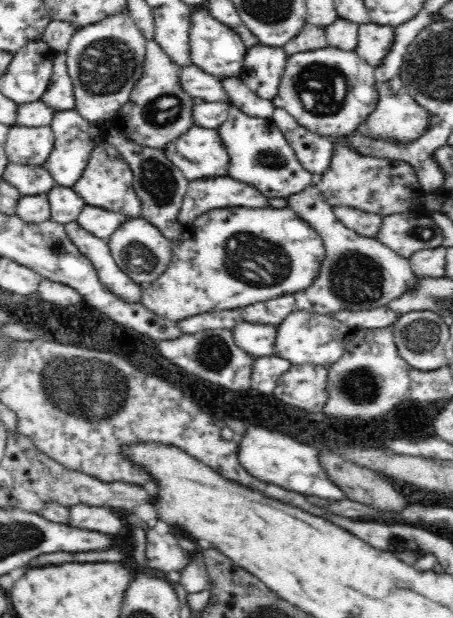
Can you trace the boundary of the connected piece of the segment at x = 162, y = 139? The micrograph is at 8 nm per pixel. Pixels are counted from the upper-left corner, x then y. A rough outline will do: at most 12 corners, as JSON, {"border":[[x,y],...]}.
{"border":[[147,40],[115,116],[126,139],[164,148],[194,127],[181,66]]}

